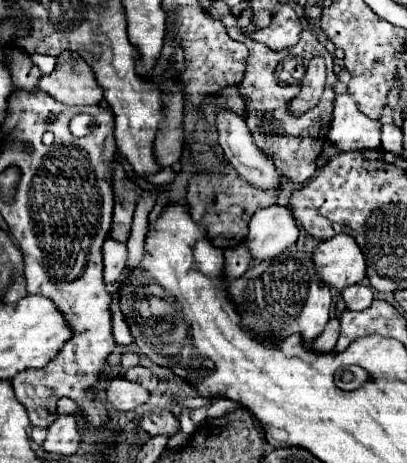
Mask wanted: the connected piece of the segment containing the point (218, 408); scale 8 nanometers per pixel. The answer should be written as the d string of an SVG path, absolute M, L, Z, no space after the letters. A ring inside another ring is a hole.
M216 399L210 407L208 407L208 417L210 419L216 419L216 417L224 417L226 413L232 413L236 409L240 409L242 405L236 403L236 401L230 401L230 399Z

